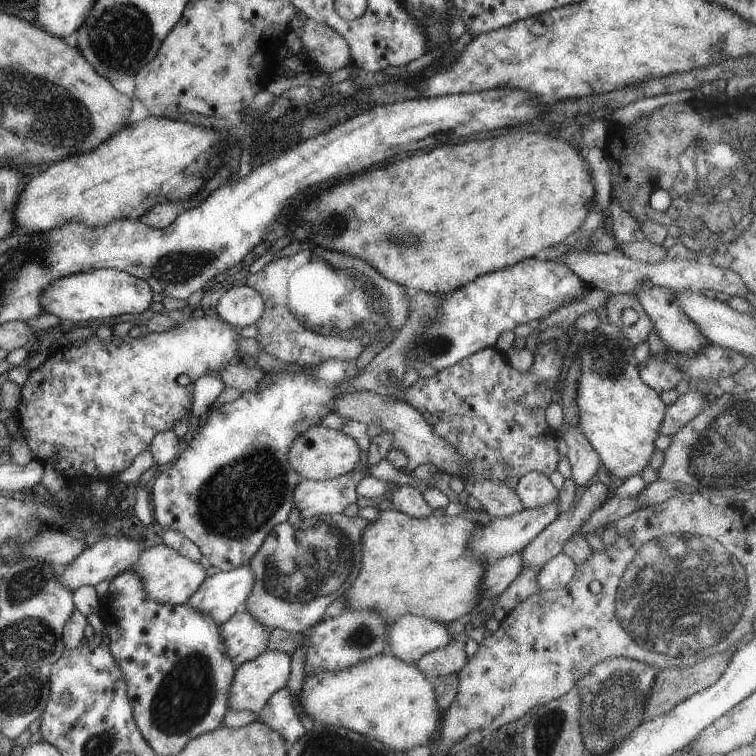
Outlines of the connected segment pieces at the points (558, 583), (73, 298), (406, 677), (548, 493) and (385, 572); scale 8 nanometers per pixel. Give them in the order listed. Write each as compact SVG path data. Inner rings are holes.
M564 552L556 554L543 564L537 575L539 590L558 589L565 586L575 572L576 566Z
M97 268L49 282L39 294L39 304L44 313L53 314L64 326L75 326L84 325L87 320L115 318L127 313L139 314L147 310L151 293L149 284L140 278L113 268Z
M377 654L373 658L365 658L363 662L357 662L337 672L315 670L309 676L303 674L298 698L302 711L313 720L313 723L345 728L345 730L375 738L387 748L395 750L408 750L432 742L442 717L442 712L437 710L437 704L435 704L432 680L425 678L425 674L419 672L415 664L405 664L392 654Z
M531 471L523 474L514 486L515 494L525 510L541 508L543 504L558 497L558 490L553 487L547 475Z
M395 509L379 512L378 517L361 530L361 568L351 586L341 596L345 600L345 609L361 612L371 610L391 622L399 616L415 615L443 624L471 612L479 600L479 584L487 567L481 558L473 558L467 548L469 534L477 528L480 528L479 524L469 522L461 514L441 515L438 518L429 515L417 519Z

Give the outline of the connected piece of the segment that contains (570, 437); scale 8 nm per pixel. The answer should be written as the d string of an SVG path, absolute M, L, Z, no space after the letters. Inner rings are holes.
M577 425L567 426L560 435L567 445L565 457L570 466L570 476L576 488L583 489L600 467L600 460Z

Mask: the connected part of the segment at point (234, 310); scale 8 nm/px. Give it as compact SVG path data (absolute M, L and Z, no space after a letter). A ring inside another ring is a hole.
M247 285L226 287L216 303L216 314L219 320L232 327L243 328L256 322L263 314L263 299L253 288Z

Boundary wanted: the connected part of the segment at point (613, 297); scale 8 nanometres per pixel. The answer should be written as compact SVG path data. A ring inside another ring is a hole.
M618 293L618 294L609 294L605 300L605 310L608 313L608 322L611 322L613 326L617 326L619 328L619 332L631 342L631 346L635 347L637 344L641 344L641 342L645 342L647 340L647 336L649 336L649 332L654 330L653 322L639 301L633 293Z

